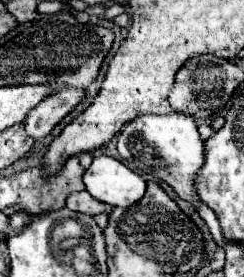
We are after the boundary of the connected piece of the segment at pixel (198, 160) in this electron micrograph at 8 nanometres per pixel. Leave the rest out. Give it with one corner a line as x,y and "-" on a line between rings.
169,113
137,117
129,121
119,133
117,149
129,169
165,181
193,209
201,205
201,199
195,189
195,177
205,161
205,141
199,137
195,119
191,115

